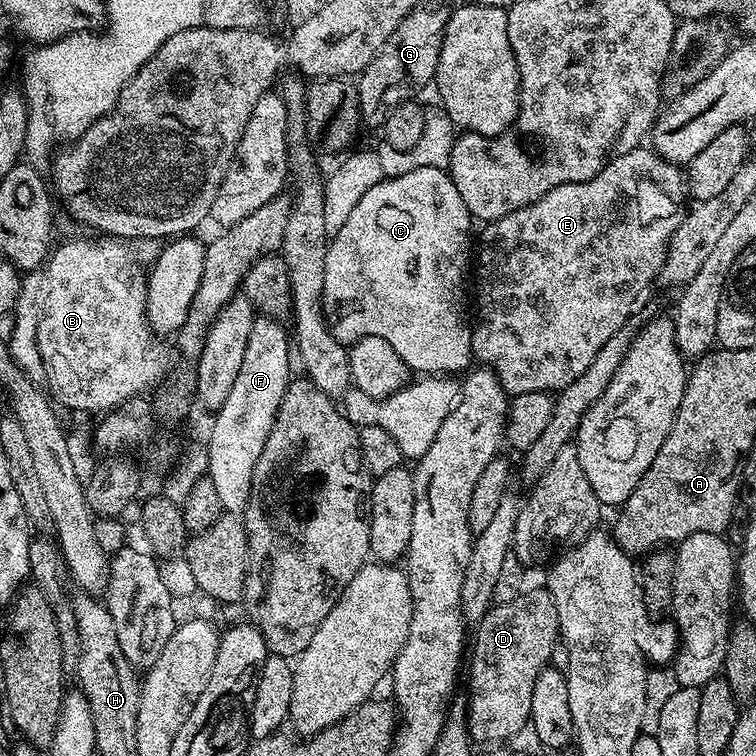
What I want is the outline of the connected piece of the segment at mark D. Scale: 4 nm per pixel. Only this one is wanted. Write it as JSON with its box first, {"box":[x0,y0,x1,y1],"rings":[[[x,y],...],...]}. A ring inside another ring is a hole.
{"box":[466,586,560,746],"rings":[[[540,586],[540,588],[529,587],[518,598],[510,598],[510,602],[502,602],[501,604],[493,604],[489,608],[479,624],[475,625],[474,632],[476,632],[476,641],[471,641],[470,655],[466,660],[466,672],[468,668],[468,696],[466,695],[466,719],[468,721],[468,732],[471,734],[473,741],[484,743],[484,746],[492,746],[497,742],[508,742],[511,736],[516,735],[529,725],[530,718],[530,697],[534,694],[534,681],[538,678],[538,674],[546,667],[549,667],[552,651],[558,644],[558,637],[560,635],[560,623],[558,622],[558,606],[554,606],[554,598],[548,592],[547,587]]]}

